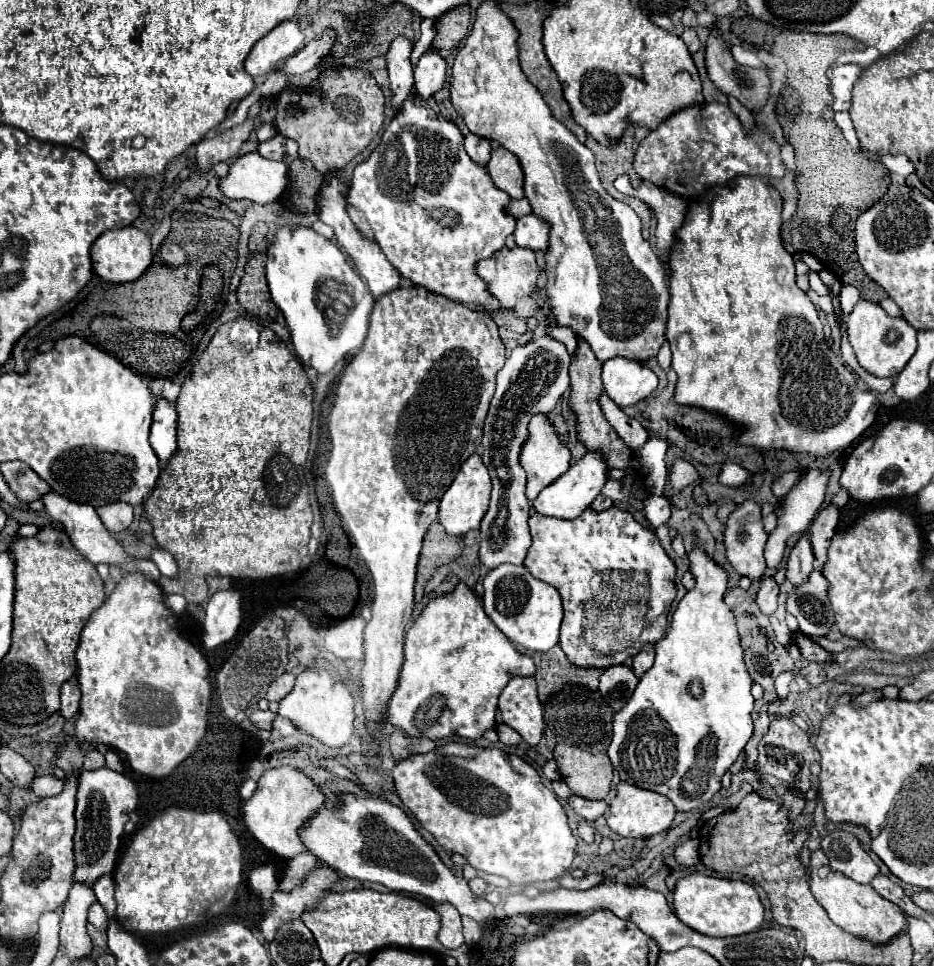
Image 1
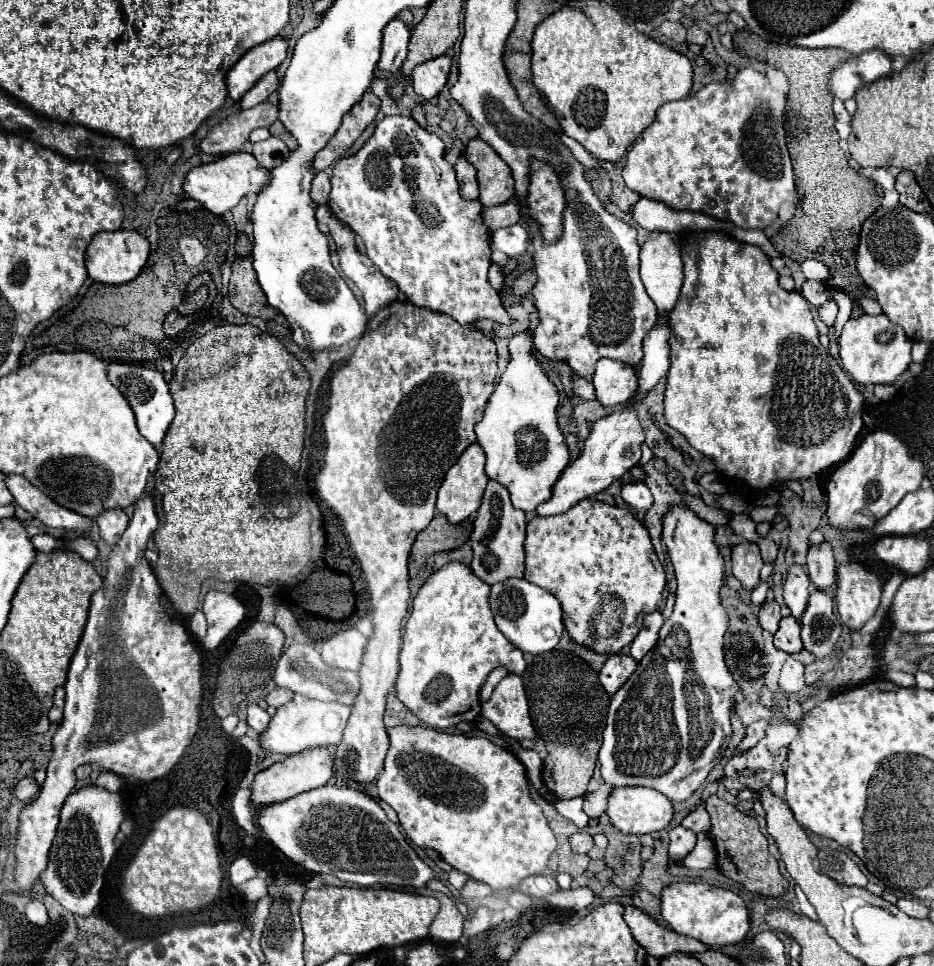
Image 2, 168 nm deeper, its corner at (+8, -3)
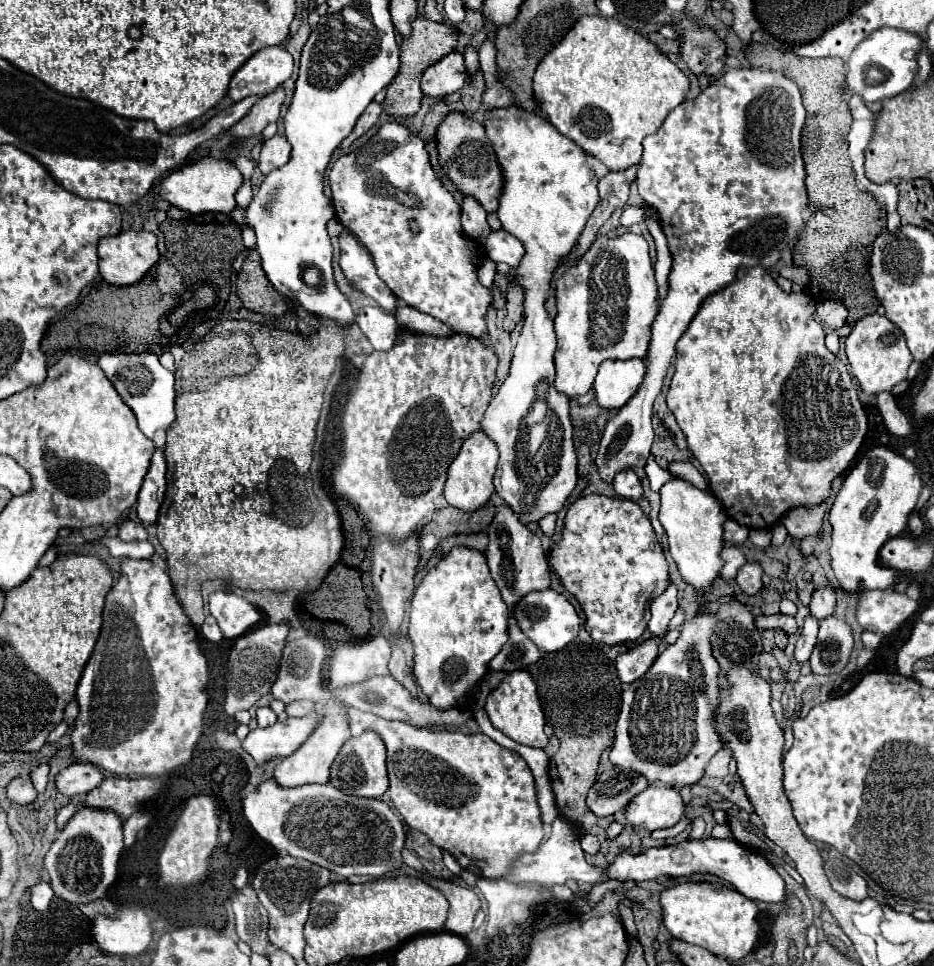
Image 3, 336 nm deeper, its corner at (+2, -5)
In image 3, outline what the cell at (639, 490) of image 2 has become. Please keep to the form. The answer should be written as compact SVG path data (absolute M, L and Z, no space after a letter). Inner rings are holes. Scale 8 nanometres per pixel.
M627 468L627 470L621 470L619 474L615 474L613 488L615 488L615 492L617 492L621 498L639 500L639 498L643 496L641 482L639 482L637 474L635 474L631 468Z

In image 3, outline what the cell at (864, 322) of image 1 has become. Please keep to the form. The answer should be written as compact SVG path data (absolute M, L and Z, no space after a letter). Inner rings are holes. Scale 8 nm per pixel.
M869 314L853 326L845 342L845 352L853 376L859 380L859 386L865 394L881 394L885 390L891 390L895 384L907 380L907 370L909 364L913 362L903 332L893 322L889 322L885 316L879 314Z

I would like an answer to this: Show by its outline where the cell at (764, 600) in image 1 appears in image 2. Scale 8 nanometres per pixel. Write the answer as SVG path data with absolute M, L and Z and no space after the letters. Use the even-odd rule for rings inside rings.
M765 600L761 604L761 610L759 610L757 616L759 616L759 622L761 622L763 630L767 630L769 634L775 634L777 632L781 614L779 614L779 604L775 600Z

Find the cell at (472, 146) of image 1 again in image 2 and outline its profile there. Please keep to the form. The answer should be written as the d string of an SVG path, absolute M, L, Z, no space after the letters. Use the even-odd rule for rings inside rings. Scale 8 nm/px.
M461 154L455 162L455 170L457 170L457 180L459 180L459 188L461 194L465 198L475 198L479 196L479 186L477 186L477 170L473 168L473 164L465 158L465 154Z

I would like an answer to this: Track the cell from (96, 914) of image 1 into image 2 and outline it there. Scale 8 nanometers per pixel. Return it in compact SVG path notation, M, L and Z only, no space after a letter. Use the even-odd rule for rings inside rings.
M83 786L67 796L61 808L61 822L55 842L49 852L49 866L43 872L45 890L69 912L77 916L89 916L101 896L103 876L115 854L115 836L125 820L125 806L121 796L105 792L105 788Z

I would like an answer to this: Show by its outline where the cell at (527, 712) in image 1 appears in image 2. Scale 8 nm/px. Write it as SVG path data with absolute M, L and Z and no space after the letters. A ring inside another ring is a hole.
M507 674L493 690L487 704L481 706L481 716L489 718L503 734L515 740L535 738L535 728L529 718L529 702L523 682L515 674Z

